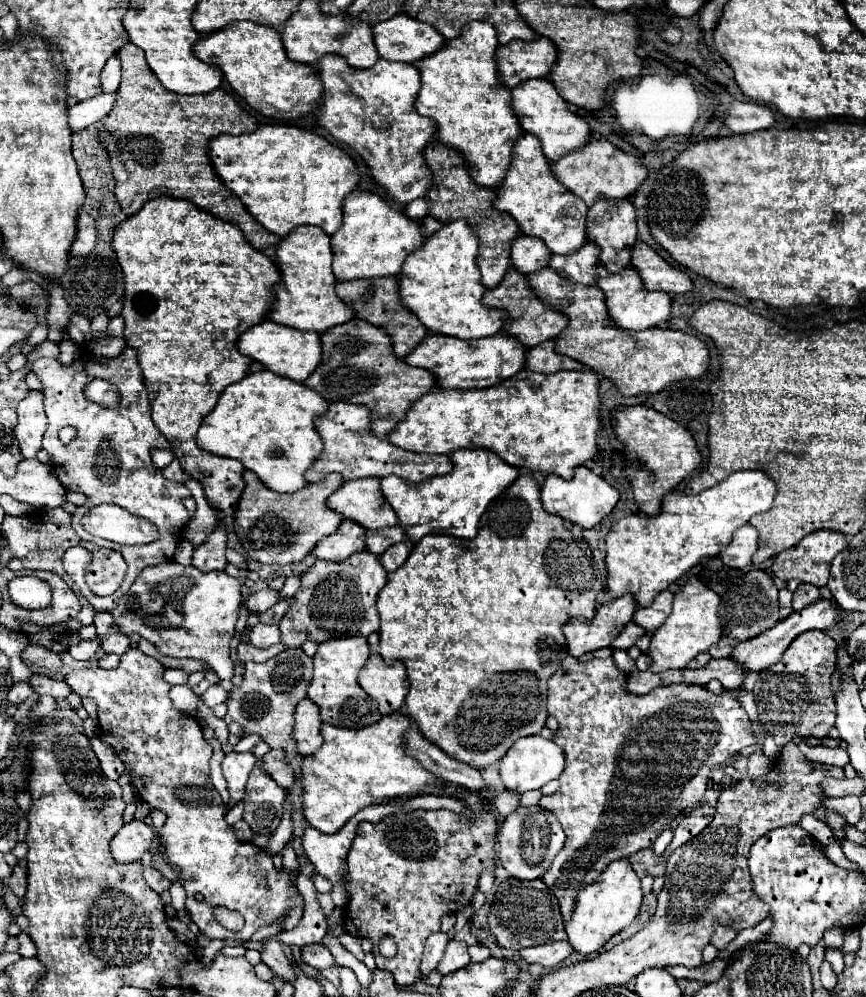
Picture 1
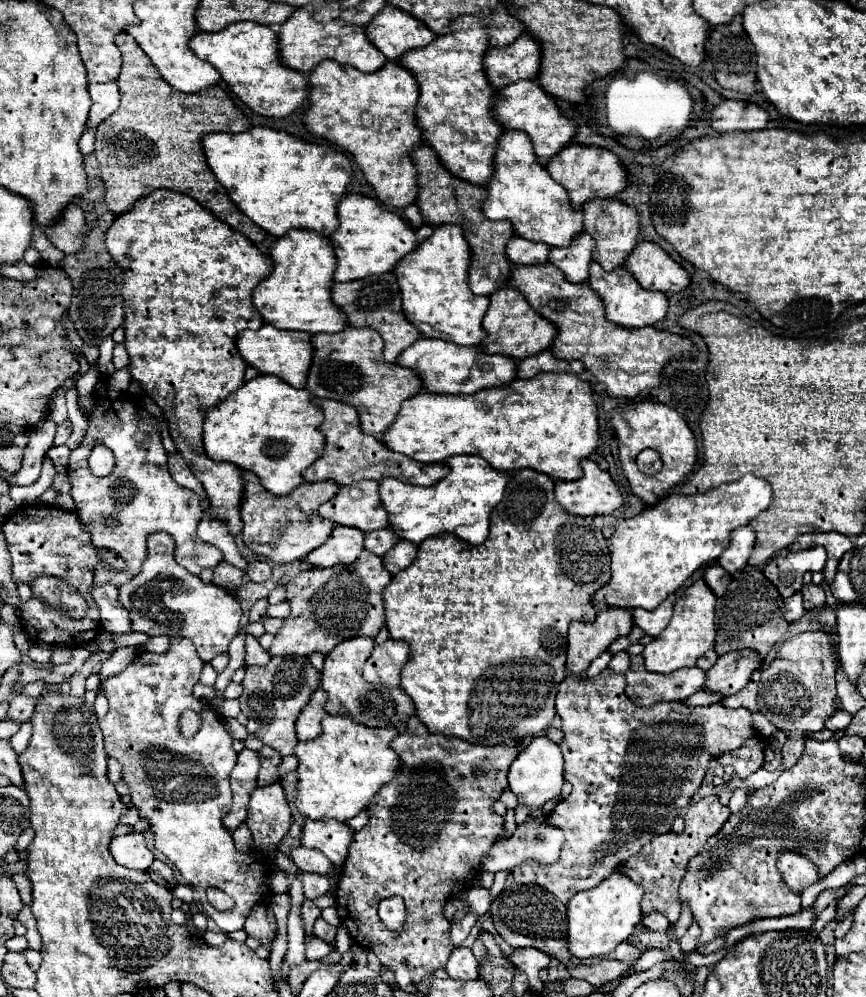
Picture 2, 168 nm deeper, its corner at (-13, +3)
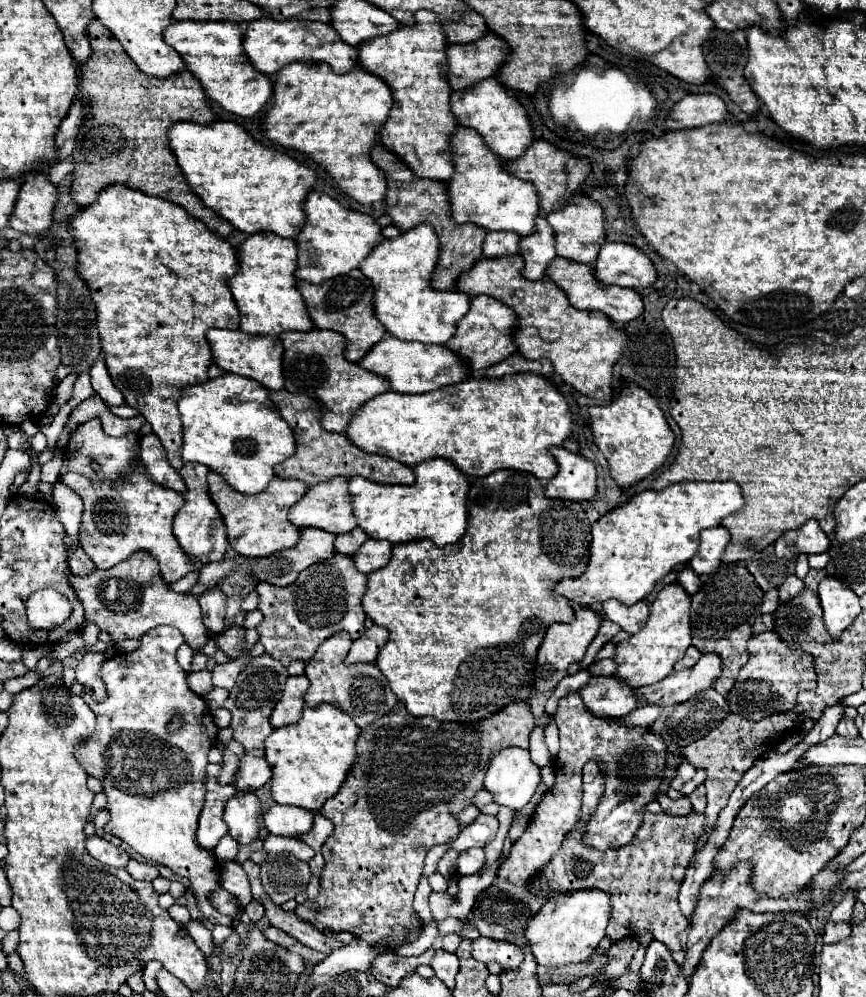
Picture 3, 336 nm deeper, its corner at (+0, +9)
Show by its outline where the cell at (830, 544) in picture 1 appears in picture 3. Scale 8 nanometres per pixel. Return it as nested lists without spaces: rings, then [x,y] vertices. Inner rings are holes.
[[[809,520],[797,532],[789,530],[775,542],[777,558],[795,558],[799,554],[821,554],[827,552],[829,538],[819,528],[819,522]]]

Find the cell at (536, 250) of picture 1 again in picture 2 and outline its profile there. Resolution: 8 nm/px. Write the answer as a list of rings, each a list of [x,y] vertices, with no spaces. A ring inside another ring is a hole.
[[[512,236],[506,246],[506,254],[510,256],[510,262],[514,262],[514,264],[524,264],[524,266],[546,264],[550,246],[532,242],[532,240],[524,240],[520,236]]]

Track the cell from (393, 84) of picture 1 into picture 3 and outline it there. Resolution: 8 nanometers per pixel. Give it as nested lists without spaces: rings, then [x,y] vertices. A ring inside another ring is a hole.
[[[295,62],[279,70],[273,78],[273,104],[267,110],[263,132],[267,140],[283,148],[299,150],[315,160],[335,180],[341,192],[351,196],[355,202],[375,204],[383,200],[383,174],[379,174],[379,170],[371,166],[371,158],[367,158],[367,154],[379,138],[377,132],[387,120],[391,104],[393,98],[389,86],[381,78],[363,72],[361,68],[353,68],[349,74],[331,74],[331,68],[327,64]]]

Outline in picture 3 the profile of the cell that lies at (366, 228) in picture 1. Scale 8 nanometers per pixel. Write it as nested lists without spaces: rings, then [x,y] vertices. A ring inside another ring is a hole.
[[[311,190],[303,204],[303,212],[307,216],[307,222],[295,238],[299,248],[295,278],[299,280],[319,284],[343,276],[349,270],[355,270],[367,258],[371,248],[375,248],[383,240],[381,228],[369,214],[347,210],[325,192]]]

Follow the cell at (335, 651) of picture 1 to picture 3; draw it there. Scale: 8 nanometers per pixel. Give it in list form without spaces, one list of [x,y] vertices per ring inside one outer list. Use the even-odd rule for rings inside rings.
[[[333,634],[323,644],[319,644],[315,656],[305,666],[305,676],[309,678],[311,686],[303,694],[303,700],[309,706],[329,702],[335,708],[349,714],[353,722],[359,728],[363,728],[375,718],[381,718],[383,714],[387,714],[395,706],[397,696],[389,688],[389,682],[383,674],[365,674],[363,672],[365,666],[345,666],[343,664],[343,658],[349,652],[349,646],[351,646],[351,638],[347,638],[347,634]]]

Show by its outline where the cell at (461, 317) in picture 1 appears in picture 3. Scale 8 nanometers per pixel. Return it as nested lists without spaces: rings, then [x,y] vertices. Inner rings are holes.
[[[419,224],[407,232],[403,232],[401,236],[393,238],[393,240],[383,240],[379,246],[375,246],[375,250],[371,250],[371,254],[365,258],[365,262],[361,262],[359,270],[371,280],[371,286],[375,290],[373,294],[373,312],[375,318],[385,326],[389,336],[395,336],[399,340],[405,342],[423,342],[423,344],[445,344],[451,334],[455,334],[455,326],[459,322],[459,318],[463,318],[463,314],[467,314],[469,310],[469,298],[461,292],[437,292],[429,288],[429,280],[431,280],[431,272],[433,266],[437,262],[437,236],[433,232],[433,228]]]

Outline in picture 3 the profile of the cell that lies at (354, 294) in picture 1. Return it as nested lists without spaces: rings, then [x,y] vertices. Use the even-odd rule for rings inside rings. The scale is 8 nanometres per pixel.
[[[351,270],[345,276],[339,276],[339,278],[321,282],[321,284],[297,282],[295,286],[305,300],[305,308],[309,312],[313,326],[319,330],[333,330],[343,336],[345,358],[349,362],[359,362],[359,358],[363,358],[379,340],[383,340],[387,336],[383,326],[379,326],[379,322],[375,322],[373,304],[371,304],[371,298],[373,298],[371,282],[367,282],[367,278],[363,278],[361,270]]]

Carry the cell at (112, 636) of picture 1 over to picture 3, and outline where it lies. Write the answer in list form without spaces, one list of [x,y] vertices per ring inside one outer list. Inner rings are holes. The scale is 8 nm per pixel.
[[[65,536],[65,548],[69,552],[69,568],[71,568],[71,572],[75,572],[75,574],[89,574],[89,570],[95,568],[91,558],[87,554],[83,554],[83,550],[81,550],[77,540]]]

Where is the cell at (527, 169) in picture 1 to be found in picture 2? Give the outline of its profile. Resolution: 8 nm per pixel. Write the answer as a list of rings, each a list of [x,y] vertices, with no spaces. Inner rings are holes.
[[[504,130],[498,140],[496,172],[488,182],[488,196],[482,210],[490,220],[510,220],[518,236],[548,244],[550,248],[572,244],[584,232],[584,212],[572,206],[564,186],[538,162],[530,136],[518,130]]]

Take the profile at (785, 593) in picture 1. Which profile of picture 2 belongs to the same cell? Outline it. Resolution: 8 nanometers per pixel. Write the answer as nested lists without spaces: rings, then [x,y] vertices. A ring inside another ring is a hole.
[[[796,592],[796,594],[792,594],[790,598],[786,598],[786,608],[784,608],[784,618],[788,620],[788,622],[796,622],[796,620],[800,620],[802,616],[804,616],[804,600],[802,600],[802,594],[800,592]]]

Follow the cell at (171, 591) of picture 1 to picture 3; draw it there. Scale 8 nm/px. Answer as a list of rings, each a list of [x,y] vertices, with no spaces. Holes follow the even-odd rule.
[[[133,554],[131,558],[109,570],[97,568],[87,576],[71,574],[71,586],[85,608],[85,620],[97,624],[99,630],[107,632],[113,642],[141,638],[151,628],[163,624],[181,630],[185,642],[193,650],[209,640],[209,632],[201,622],[199,602],[187,594],[177,594],[169,590],[169,584],[165,584],[155,570],[155,558],[149,558],[147,554]]]

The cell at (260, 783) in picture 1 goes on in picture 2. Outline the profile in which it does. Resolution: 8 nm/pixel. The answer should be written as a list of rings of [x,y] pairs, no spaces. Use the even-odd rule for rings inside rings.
[[[274,782],[270,786],[256,788],[248,806],[246,824],[252,832],[256,850],[262,854],[274,852],[292,826],[292,812],[282,784]]]

